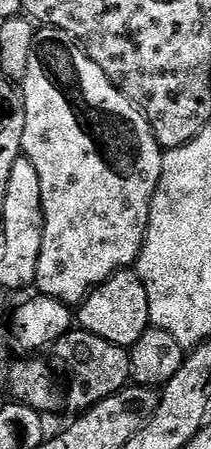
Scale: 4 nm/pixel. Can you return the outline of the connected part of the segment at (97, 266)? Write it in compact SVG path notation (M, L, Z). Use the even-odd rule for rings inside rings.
M55 37L59 39L43 39L40 38L35 44L33 53L29 53L29 69L25 69L25 77L21 81L21 98L23 101L23 116L25 117L25 125L23 126L23 145L21 148L22 154L33 165L33 169L37 169L37 177L41 177L41 205L43 206L43 216L45 217L45 229L43 230L43 240L41 241L41 257L37 261L37 277L35 278L34 286L37 288L38 294L48 295L57 301L68 305L78 305L99 287L109 277L113 277L118 271L125 271L134 268L139 261L139 254L143 248L143 242L147 236L147 226L149 225L149 213L151 212L151 202L155 196L157 185L161 181L161 173L163 172L163 153L164 148L159 146L157 137L153 133L153 129L149 125L149 121L143 116L143 112L137 110L129 100L113 85L113 81L109 81L109 77L101 69L101 65L97 65L87 56L86 51L74 42L68 41L63 37Z

